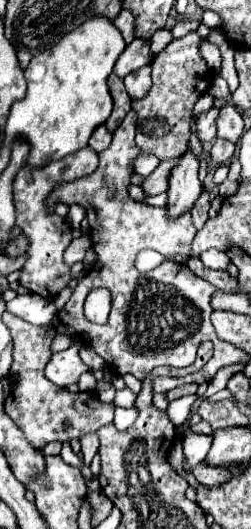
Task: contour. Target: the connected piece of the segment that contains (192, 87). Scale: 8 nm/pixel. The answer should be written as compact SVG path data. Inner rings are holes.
M193 31L183 39L173 39L165 51L161 51L153 61L153 87L147 97L131 103L131 109L139 115L137 121L137 147L143 153L151 153L159 159L177 159L183 155L189 143L189 123L193 105L201 93L205 93L211 85L211 69L203 61L199 53L201 37Z

